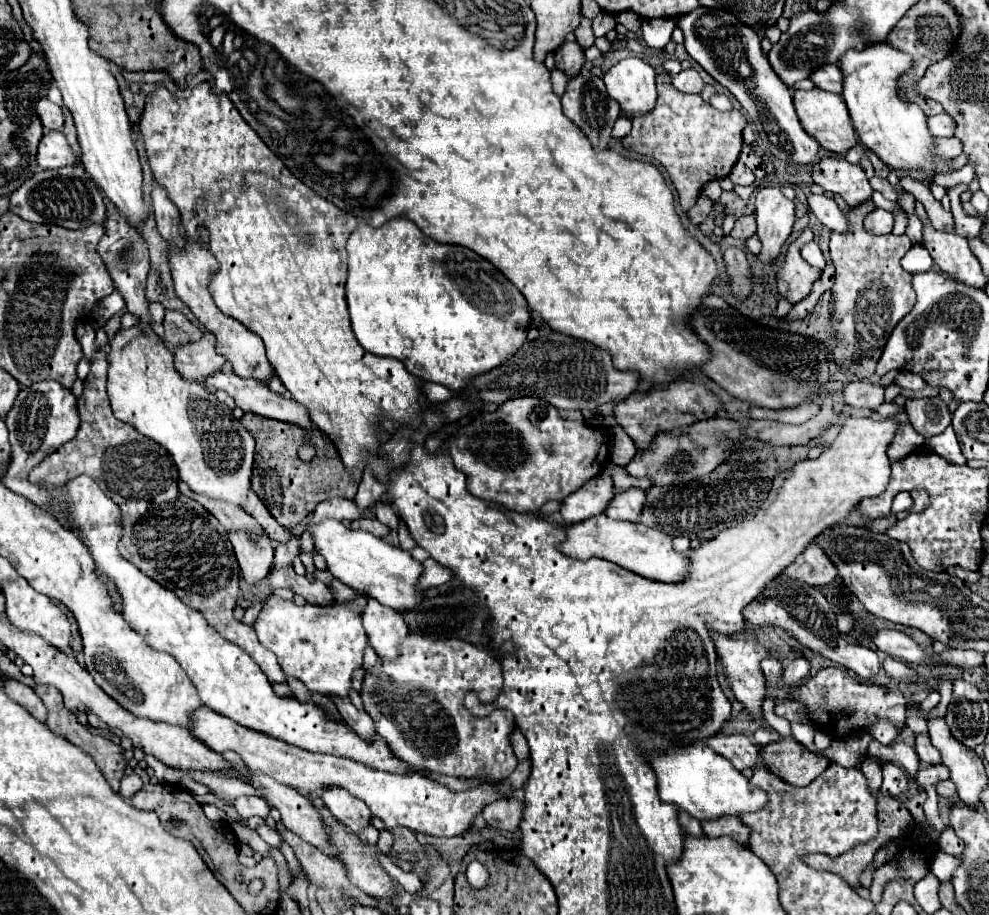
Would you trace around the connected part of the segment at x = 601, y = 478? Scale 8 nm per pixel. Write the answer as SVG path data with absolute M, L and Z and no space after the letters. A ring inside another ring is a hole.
M607 472L591 478L581 490L569 494L561 504L563 524L579 524L587 518L599 516L605 512L609 502L613 500L615 490L611 476Z

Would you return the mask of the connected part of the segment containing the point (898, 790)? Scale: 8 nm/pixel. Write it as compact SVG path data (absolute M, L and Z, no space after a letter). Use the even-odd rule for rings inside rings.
M887 763L881 766L885 789L881 789L883 794L898 797L900 794L908 795L908 779L903 770L894 764Z

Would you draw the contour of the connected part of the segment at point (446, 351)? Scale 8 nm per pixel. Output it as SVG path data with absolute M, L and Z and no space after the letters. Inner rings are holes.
M393 218L393 220L385 222L381 228L371 228L369 224L361 224L349 236L349 240L347 240L347 284L345 284L345 296L347 296L347 306L349 306L349 314L351 314L353 332L355 332L357 340L359 340L359 344L367 352L377 354L377 356L397 358L397 360L401 360L405 364L405 368L413 376L421 378L423 382L437 382L437 384L443 384L443 386L447 386L451 390L465 388L465 384L469 382L471 376L481 374L485 370L491 370L495 366L501 366L511 354L515 354L517 348L527 338L527 328L529 328L529 320L531 320L531 312L529 312L529 306L527 306L523 294L491 262L487 262L485 258L481 258L479 254L475 254L469 248L433 242L429 236L425 236L407 218Z

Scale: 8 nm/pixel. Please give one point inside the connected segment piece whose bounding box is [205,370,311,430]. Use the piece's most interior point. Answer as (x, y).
(251, 396)

